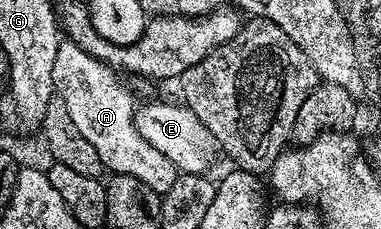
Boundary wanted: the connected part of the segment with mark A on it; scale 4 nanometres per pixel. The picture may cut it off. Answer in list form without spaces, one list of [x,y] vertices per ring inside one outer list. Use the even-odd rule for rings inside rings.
[[[62,40],[59,51],[55,51],[55,71],[51,71],[51,79],[56,96],[67,103],[67,111],[71,111],[75,127],[79,127],[87,143],[99,151],[99,159],[106,170],[110,174],[135,175],[135,179],[143,179],[147,187],[164,195],[175,183],[179,170],[175,163],[171,163],[171,159],[167,159],[167,155],[155,151],[155,147],[151,147],[151,143],[139,135],[133,97],[128,87],[116,81],[112,75],[110,66],[89,57],[87,51],[83,51],[83,47],[73,41]]]

